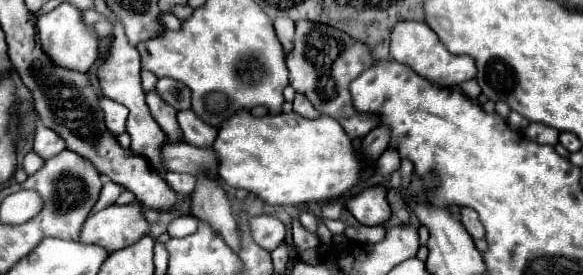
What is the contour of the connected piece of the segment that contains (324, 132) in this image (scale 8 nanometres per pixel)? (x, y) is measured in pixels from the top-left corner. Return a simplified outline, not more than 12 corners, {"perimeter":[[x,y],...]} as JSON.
{"perimeter":[[238,111],[218,175],[268,205],[348,197],[364,173],[328,115]]}

